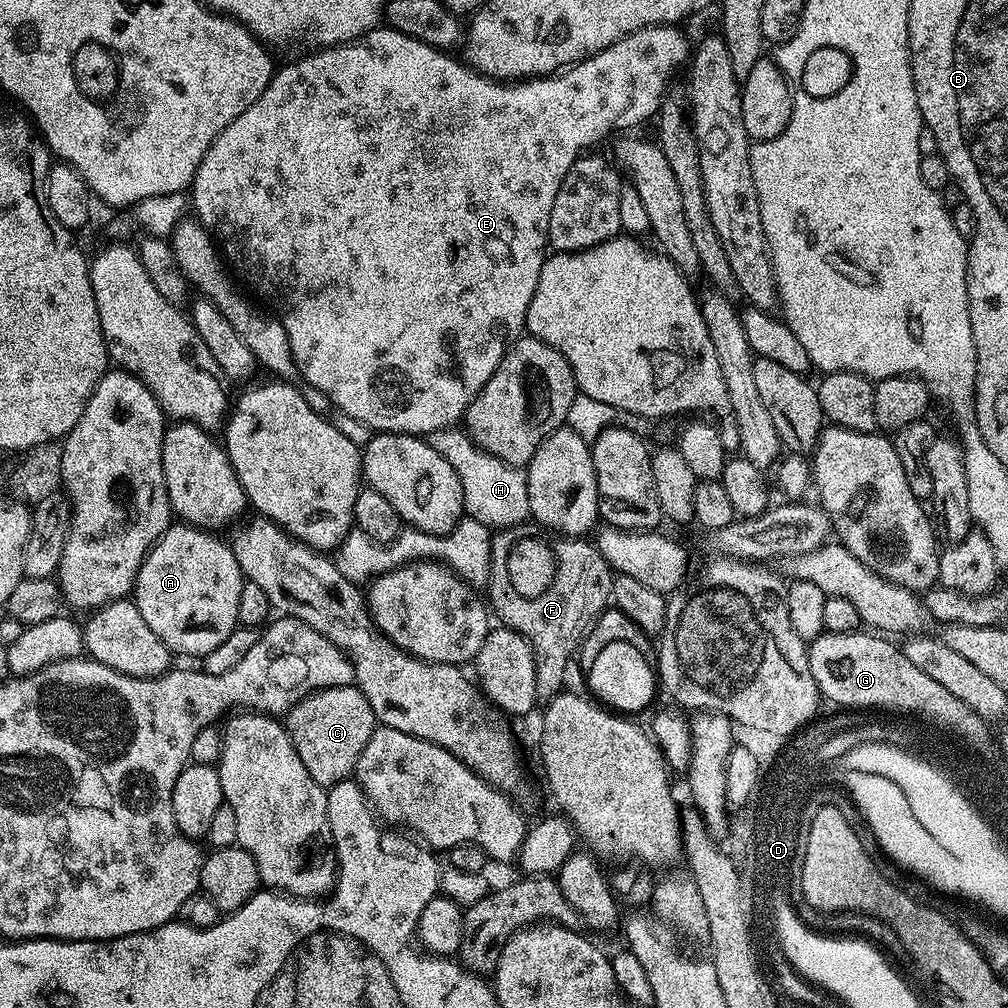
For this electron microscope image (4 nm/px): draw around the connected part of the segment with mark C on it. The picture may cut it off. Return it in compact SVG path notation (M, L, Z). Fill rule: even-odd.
M352 684L311 692L286 713L282 723L294 750L298 750L298 758L302 758L302 766L306 766L310 778L325 790L355 773L358 758L362 758L370 734L378 727L374 710L370 710L370 702L366 702L366 694Z

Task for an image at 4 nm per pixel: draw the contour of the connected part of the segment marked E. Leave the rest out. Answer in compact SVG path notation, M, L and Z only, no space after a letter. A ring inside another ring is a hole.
M656 24L652 28L643 28L610 46L606 46L606 50L602 50L593 56L587 56L580 63L563 69L562 74L537 76L519 82L491 80L490 77L482 75L481 72L469 68L457 57L456 61L454 57L450 56L452 54L447 51L427 44L425 41L416 40L414 37L407 36L407 34L389 26L377 26L361 36L359 40L353 40L351 44L321 47L319 50L313 51L316 52L313 56L304 56L301 60L286 65L285 68L277 67L273 71L271 82L266 86L266 90L262 90L260 97L250 106L246 106L246 110L242 110L242 114L238 114L238 118L234 118L234 122L230 122L230 126L226 126L226 130L222 130L222 134L218 134L218 138L214 138L210 150L206 150L206 154L202 158L202 162L198 166L190 185L190 193L192 192L190 204L191 207L192 204L196 207L195 219L199 220L208 229L225 261L230 265L231 271L241 281L244 279L266 303L272 304L273 310L271 309L271 311L274 313L275 319L279 320L280 325L286 330L286 338L290 340L292 357L298 366L303 383L305 385L308 383L310 387L317 388L337 408L337 413L350 419L356 419L365 427L376 432L407 432L409 436L420 436L439 428L450 428L459 425L464 419L464 412L470 406L470 402L474 402L474 398L482 390L482 386L486 386L486 382L490 382L490 374L494 374L494 370L498 370L498 362L502 362L502 358L509 346L512 345L512 341L525 331L526 310L530 306L530 298L534 298L534 290L538 286L538 274L542 270L546 259L550 210L554 210L554 198L558 198L558 186L562 186L562 178L566 178L570 166L574 166L574 162L585 149L595 149L592 147L599 140L606 139L611 134L612 128L636 130L636 127L643 120L649 119L648 121L651 121L659 113L660 104L664 101L666 95L666 89L673 83L672 75L683 64L685 67L690 60L690 44L688 48L688 40L679 32L680 30L679 27L667 24ZM392 306L396 306L396 312L404 312L404 316L412 324L412 332L392 332Z

